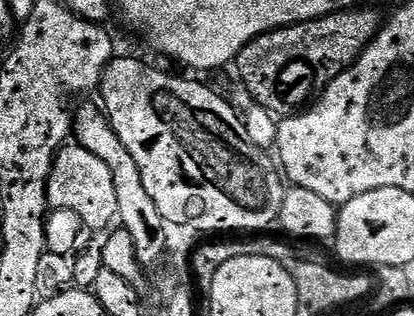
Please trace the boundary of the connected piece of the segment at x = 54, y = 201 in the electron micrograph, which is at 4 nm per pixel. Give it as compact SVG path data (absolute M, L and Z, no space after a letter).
M67 142L54 156L54 165L46 187L46 202L51 209L74 210L83 219L85 227L109 229L115 223L116 186L112 182L112 170L96 154L77 142Z

